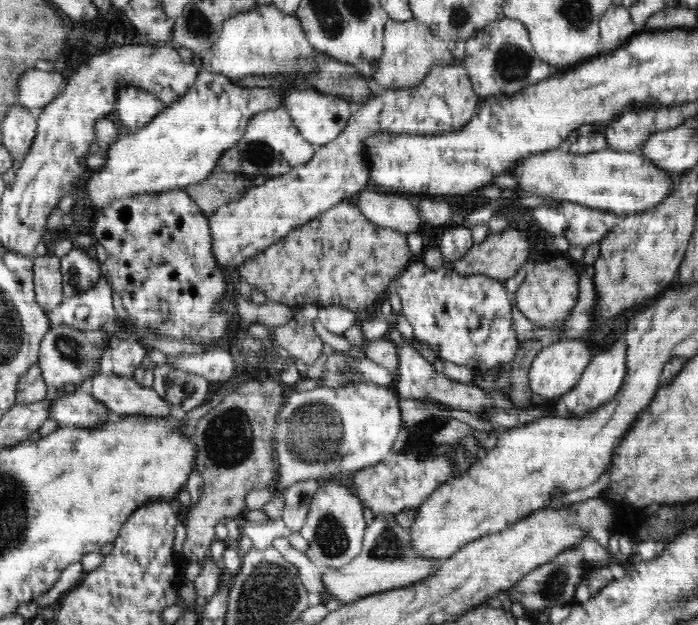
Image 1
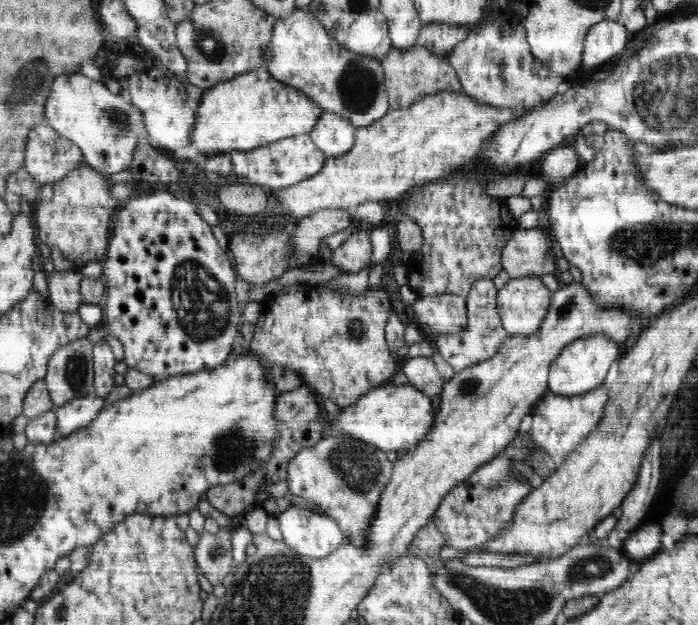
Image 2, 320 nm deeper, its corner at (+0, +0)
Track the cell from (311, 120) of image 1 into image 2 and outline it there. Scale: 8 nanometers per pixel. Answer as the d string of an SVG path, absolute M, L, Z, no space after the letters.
M323 110L321 118L312 128L309 136L314 144L325 152L327 158L338 158L352 150L356 128L342 115Z

